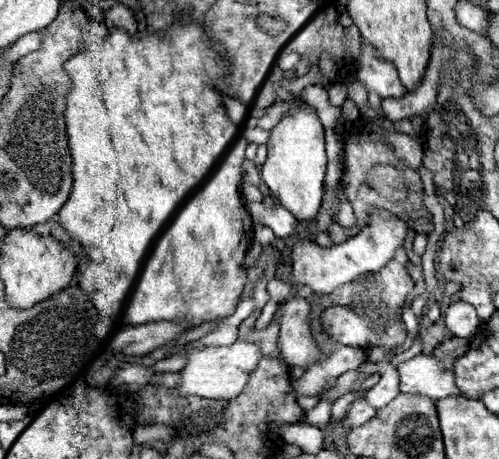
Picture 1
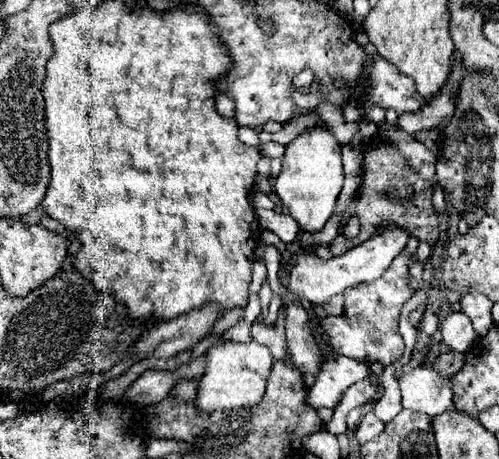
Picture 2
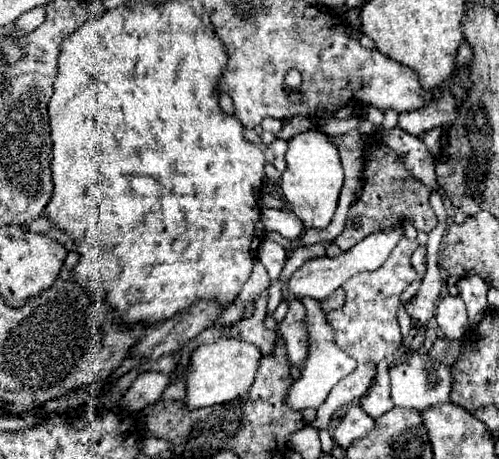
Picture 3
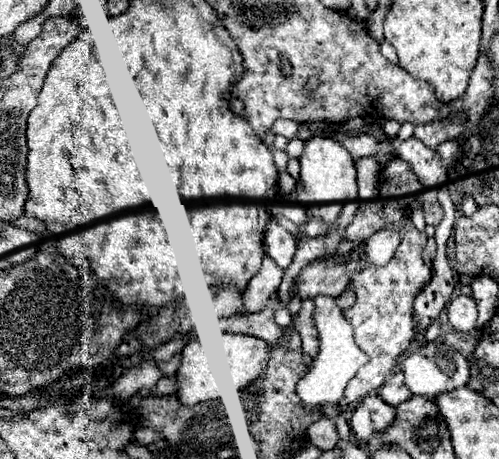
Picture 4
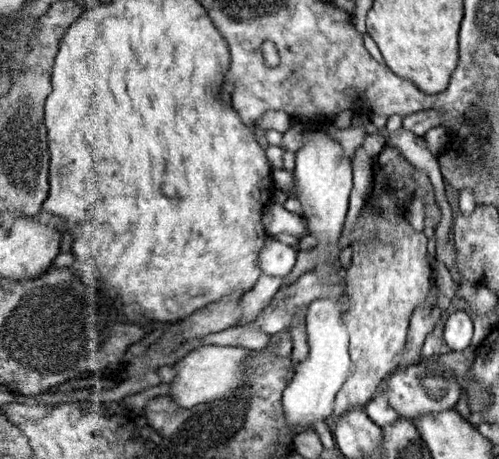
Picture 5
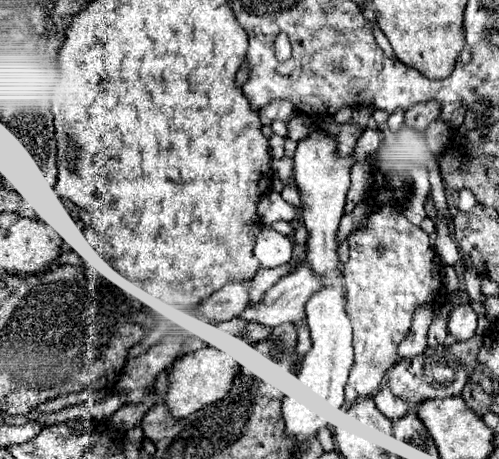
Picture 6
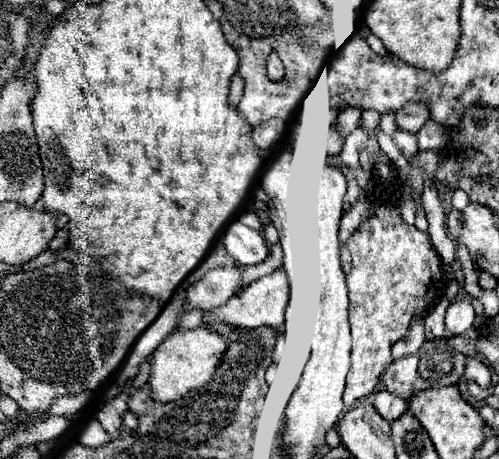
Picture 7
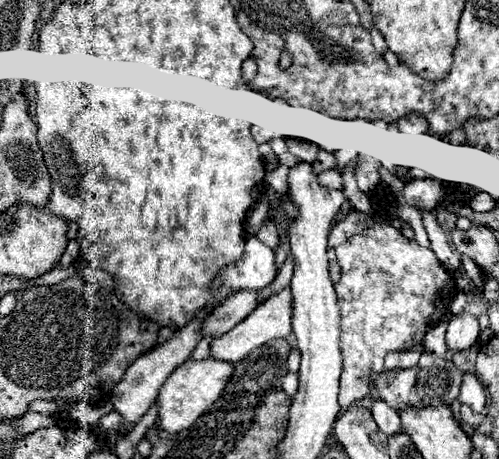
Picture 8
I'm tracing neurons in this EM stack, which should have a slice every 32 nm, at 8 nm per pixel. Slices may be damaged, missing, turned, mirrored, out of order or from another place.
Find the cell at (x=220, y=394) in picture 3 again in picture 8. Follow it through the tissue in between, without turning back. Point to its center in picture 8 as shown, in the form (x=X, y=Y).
(x=193, y=388)

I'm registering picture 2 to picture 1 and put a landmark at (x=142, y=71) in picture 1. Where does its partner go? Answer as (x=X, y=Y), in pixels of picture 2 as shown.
(x=136, y=50)

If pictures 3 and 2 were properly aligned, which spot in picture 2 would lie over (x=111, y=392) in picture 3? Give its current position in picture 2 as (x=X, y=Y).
(x=112, y=386)

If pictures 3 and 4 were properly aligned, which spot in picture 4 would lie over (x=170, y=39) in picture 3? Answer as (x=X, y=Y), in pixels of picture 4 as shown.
(x=177, y=45)

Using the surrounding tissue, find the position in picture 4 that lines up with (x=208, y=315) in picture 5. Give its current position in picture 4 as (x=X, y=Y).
(x=220, y=295)

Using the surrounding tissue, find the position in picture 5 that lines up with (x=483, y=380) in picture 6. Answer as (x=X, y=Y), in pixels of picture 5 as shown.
(x=479, y=391)

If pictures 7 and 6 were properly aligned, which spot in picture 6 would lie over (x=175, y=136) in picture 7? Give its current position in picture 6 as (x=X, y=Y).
(x=185, y=113)

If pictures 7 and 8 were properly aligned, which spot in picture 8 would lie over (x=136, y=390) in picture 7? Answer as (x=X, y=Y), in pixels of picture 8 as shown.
(x=150, y=422)

